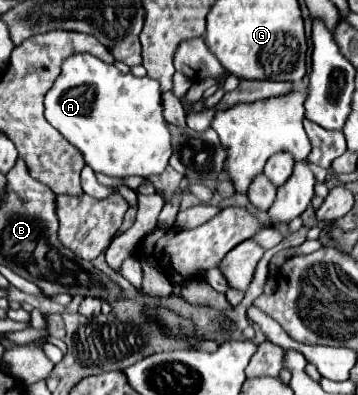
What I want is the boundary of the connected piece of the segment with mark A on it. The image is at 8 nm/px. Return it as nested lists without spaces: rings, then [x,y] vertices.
[[[75,54],[63,62],[59,78],[45,96],[45,118],[83,154],[85,164],[99,174],[113,178],[149,178],[163,174],[169,164],[171,132],[163,118],[159,82],[147,76],[135,78],[133,74],[123,74],[113,64],[105,64],[91,54]]]

